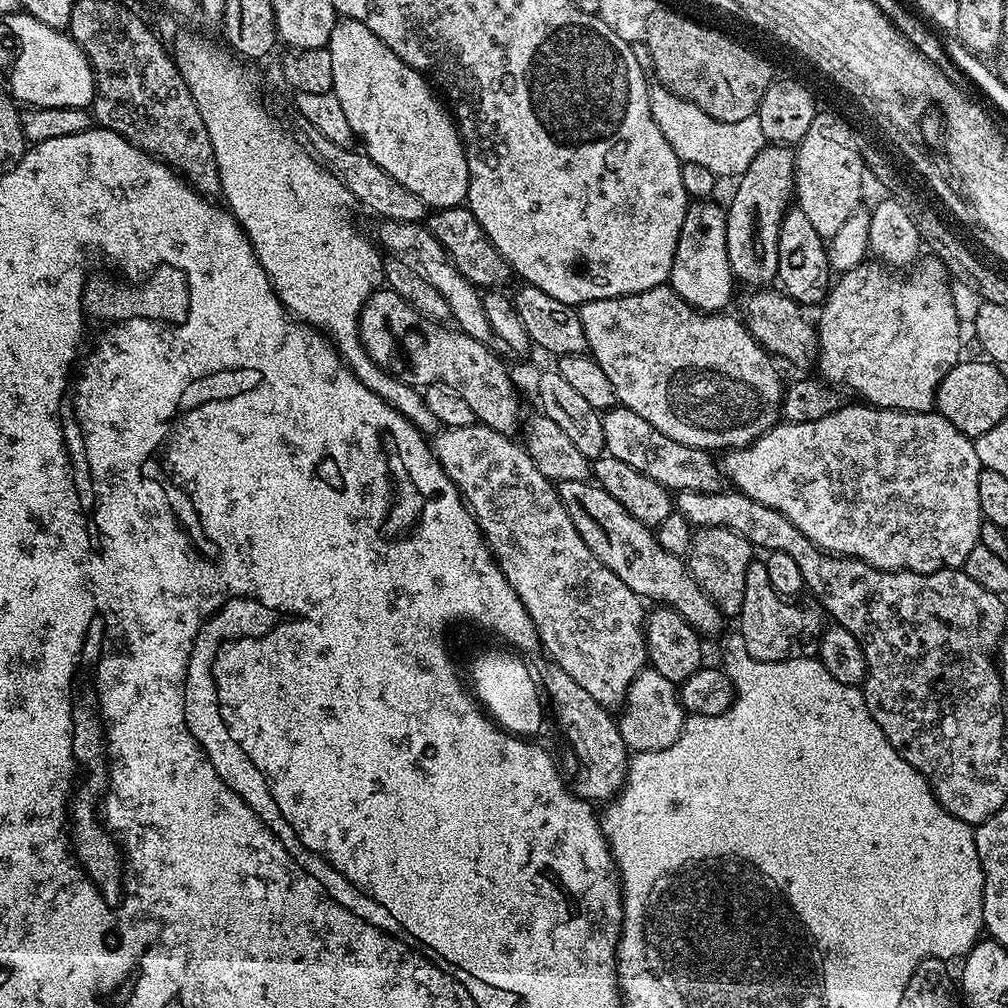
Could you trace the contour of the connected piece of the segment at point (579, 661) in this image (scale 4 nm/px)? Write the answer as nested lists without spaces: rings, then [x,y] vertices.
[[[477,422],[461,428],[444,428],[431,437],[430,443],[437,462],[442,466],[442,470],[446,470],[448,477],[455,482],[456,488],[463,496],[468,509],[471,510],[473,518],[478,522],[480,533],[484,535],[484,540],[488,544],[488,549],[492,552],[492,557],[498,562],[502,574],[506,574],[506,582],[510,582],[510,586],[514,586],[514,594],[518,594],[522,606],[526,606],[526,610],[536,627],[538,640],[544,643],[545,650],[552,655],[553,661],[551,663],[566,674],[570,674],[570,678],[574,678],[574,682],[578,682],[578,686],[582,686],[582,690],[586,690],[586,694],[590,694],[590,698],[594,698],[594,702],[598,702],[609,710],[619,709],[628,696],[634,678],[648,664],[648,643],[644,633],[646,623],[645,601],[636,596],[634,590],[630,590],[630,586],[626,586],[626,582],[622,582],[622,578],[618,578],[618,574],[614,574],[614,570],[602,566],[602,562],[598,562],[598,558],[594,558],[594,554],[590,554],[590,546],[586,546],[586,542],[582,542],[582,534],[578,534],[578,530],[574,530],[574,522],[570,522],[570,514],[566,514],[566,506],[562,506],[557,485],[551,480],[547,480],[542,474],[542,470],[538,470],[538,466],[534,466],[534,462],[523,443],[516,441],[515,444],[514,441],[515,439],[512,436],[504,436],[498,430],[488,428],[485,424]]]

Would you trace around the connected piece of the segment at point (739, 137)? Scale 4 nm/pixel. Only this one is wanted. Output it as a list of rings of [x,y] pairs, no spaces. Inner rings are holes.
[[[659,82],[649,87],[648,97],[654,122],[658,122],[658,130],[666,134],[666,142],[670,142],[676,157],[686,164],[698,162],[698,166],[706,166],[706,170],[710,170],[718,178],[743,176],[750,162],[754,162],[754,158],[758,158],[758,154],[766,147],[759,115],[742,118],[742,122],[718,122],[710,118],[706,110],[702,110],[694,102],[675,96]]]

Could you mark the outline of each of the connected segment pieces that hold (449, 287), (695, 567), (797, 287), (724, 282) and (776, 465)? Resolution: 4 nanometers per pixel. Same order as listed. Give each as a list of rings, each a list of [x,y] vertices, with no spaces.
[[[386,220],[379,226],[381,228],[376,232],[377,237],[375,236],[379,247],[385,253],[398,257],[408,254],[404,252],[412,252],[411,263],[426,278],[426,282],[430,282],[430,286],[434,286],[434,290],[438,290],[438,294],[442,294],[442,298],[446,298],[446,303],[450,305],[451,323],[476,340],[491,341],[494,335],[484,313],[481,289],[471,284],[466,278],[462,278],[462,274],[448,259],[446,250],[440,245],[438,238],[430,234],[428,227],[423,223],[415,224],[397,220]]]
[[[702,528],[692,537],[692,545],[686,557],[686,563],[692,577],[700,583],[702,590],[709,598],[720,607],[725,617],[739,617],[742,610],[742,594],[746,594],[746,570],[754,559],[752,543],[742,534],[729,528]]]
[[[799,206],[789,207],[788,211],[784,213],[778,242],[776,274],[779,287],[801,306],[823,305],[830,291],[830,281],[833,279],[834,273],[831,266],[828,265],[825,237],[820,236],[818,230],[814,230],[814,225],[806,219],[806,214],[802,214]]]
[[[696,202],[691,205],[682,222],[678,238],[678,250],[674,254],[674,266],[670,286],[697,312],[720,314],[732,300],[734,277],[726,250],[727,211],[712,202]]]
[[[864,402],[845,403],[844,407],[836,412],[826,414],[826,418],[818,418],[818,422],[802,422],[801,424],[789,424],[781,422],[775,428],[771,428],[766,434],[758,437],[753,444],[747,444],[744,448],[733,448],[722,460],[722,472],[725,477],[732,479],[731,487],[737,492],[746,494],[762,506],[770,506],[770,510],[778,510],[806,538],[810,538],[812,544],[817,544],[825,552],[831,552],[833,556],[853,556],[876,568],[884,568],[887,572],[937,572],[943,568],[963,569],[970,550],[980,543],[980,526],[982,517],[978,506],[978,478],[982,467],[973,437],[962,434],[939,412],[897,412],[894,408],[877,408]]]

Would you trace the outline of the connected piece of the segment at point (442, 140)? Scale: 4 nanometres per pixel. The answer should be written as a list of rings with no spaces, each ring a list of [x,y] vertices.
[[[337,19],[326,47],[330,62],[334,62],[332,91],[338,102],[342,102],[342,111],[346,113],[346,122],[350,122],[353,137],[364,143],[361,144],[363,151],[378,162],[386,174],[402,182],[406,190],[418,194],[429,209],[461,207],[468,199],[468,159],[464,153],[464,141],[460,139],[460,129],[456,127],[453,113],[442,103],[425,73],[404,64],[402,58],[378,38],[378,34],[357,20]]]

